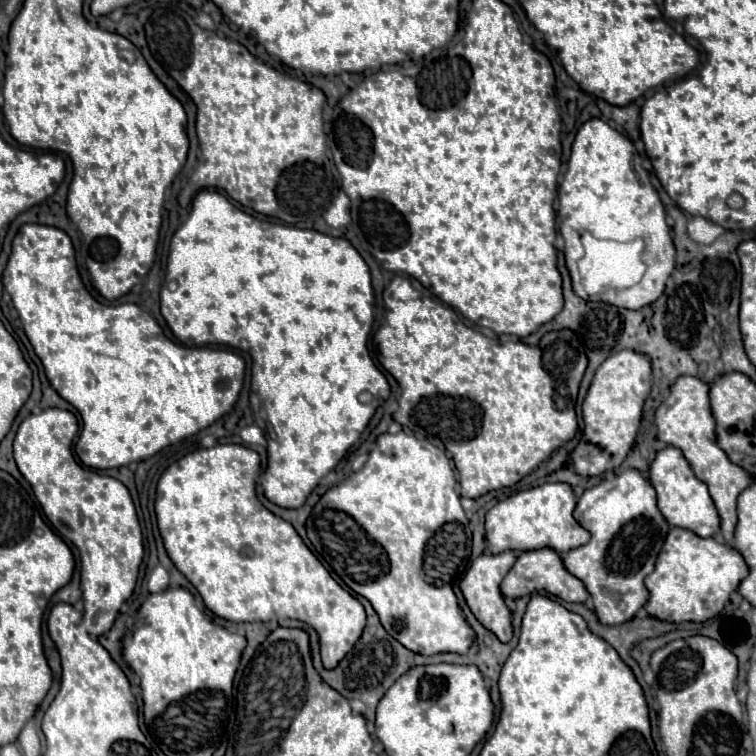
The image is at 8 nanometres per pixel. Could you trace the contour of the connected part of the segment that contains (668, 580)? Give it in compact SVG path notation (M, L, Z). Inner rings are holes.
M672 527L662 551L656 559L654 571L644 579L646 589L650 591L646 611L650 617L656 617L660 621L672 621L672 623L682 623L682 621L708 621L714 615L718 615L724 609L724 603L728 601L728 595L738 589L738 583L748 575L748 567L742 559L742 555L730 547L724 547L722 543L714 541L714 537L702 539L686 529Z

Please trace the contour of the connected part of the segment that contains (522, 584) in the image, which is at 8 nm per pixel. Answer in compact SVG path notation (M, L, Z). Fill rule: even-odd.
M538 549L538 551L518 553L514 567L508 571L508 575L504 577L504 581L500 585L500 591L506 599L518 599L518 597L524 597L524 595L540 593L540 591L550 593L550 595L560 597L562 601L570 601L570 603L584 603L590 597L584 583L564 569L560 555L554 553L552 549Z

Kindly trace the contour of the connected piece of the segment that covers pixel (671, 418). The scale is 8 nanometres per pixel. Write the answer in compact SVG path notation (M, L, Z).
M690 375L678 377L670 389L668 399L656 409L654 425L656 425L656 439L664 441L666 445L678 447L684 459L690 463L694 475L710 487L710 497L720 515L720 533L724 541L732 545L736 527L736 497L750 485L750 475L742 467L730 463L730 459L716 443L714 417L708 401L708 385L698 377Z

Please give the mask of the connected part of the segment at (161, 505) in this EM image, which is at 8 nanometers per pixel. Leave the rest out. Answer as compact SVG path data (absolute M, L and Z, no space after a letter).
M238 444L199 448L172 463L158 481L154 507L164 547L214 615L228 621L290 617L308 623L318 633L324 667L334 669L362 635L364 607L332 579L294 527L258 501L258 471L258 453Z

